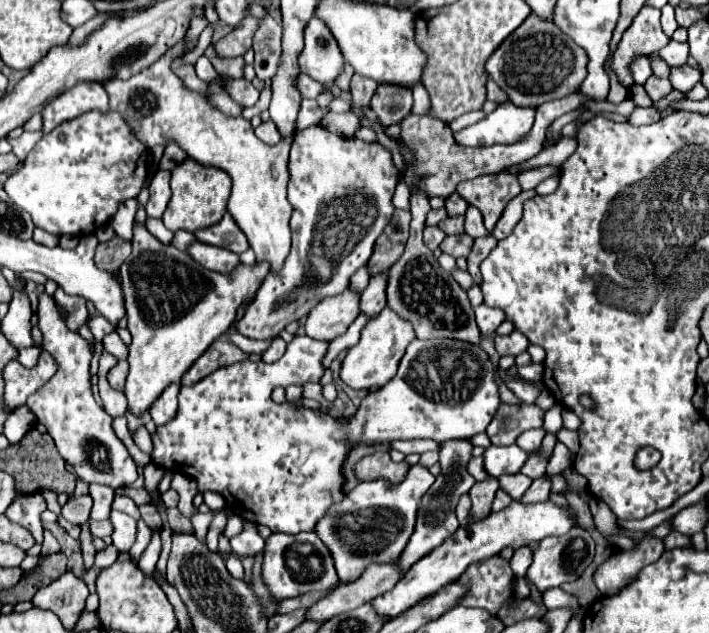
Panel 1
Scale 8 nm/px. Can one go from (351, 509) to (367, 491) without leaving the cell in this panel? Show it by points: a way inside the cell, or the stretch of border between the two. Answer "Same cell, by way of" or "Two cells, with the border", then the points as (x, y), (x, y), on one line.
Same cell, by way of (362, 502)

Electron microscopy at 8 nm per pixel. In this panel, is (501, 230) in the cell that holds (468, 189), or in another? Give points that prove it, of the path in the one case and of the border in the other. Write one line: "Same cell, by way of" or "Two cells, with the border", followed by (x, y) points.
Two cells, with the border (492, 233), (507, 204), (522, 191)

